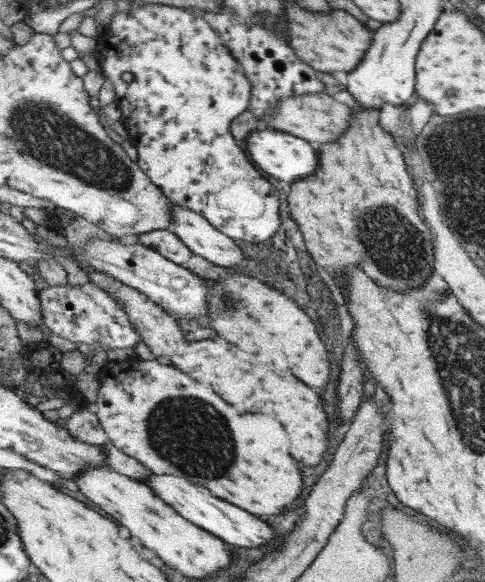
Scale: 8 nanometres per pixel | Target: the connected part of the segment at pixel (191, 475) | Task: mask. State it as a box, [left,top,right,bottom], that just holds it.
[94,357,303,516]

